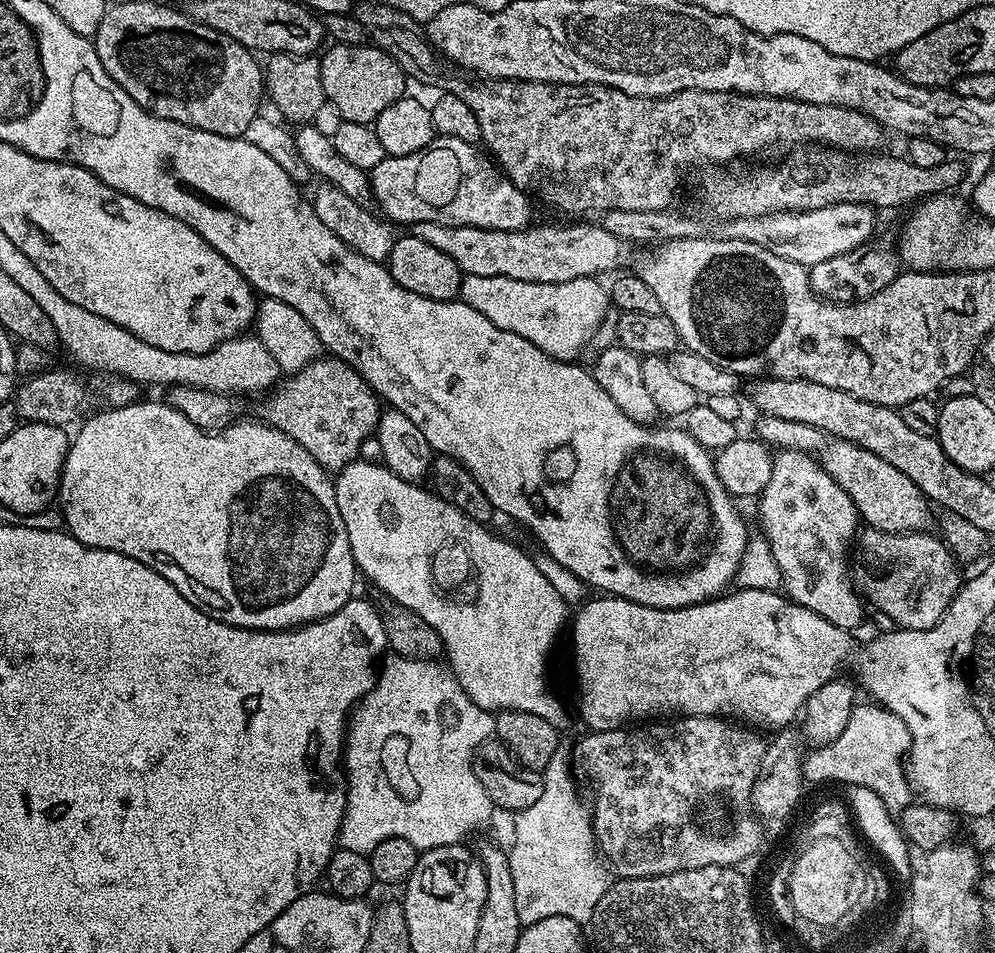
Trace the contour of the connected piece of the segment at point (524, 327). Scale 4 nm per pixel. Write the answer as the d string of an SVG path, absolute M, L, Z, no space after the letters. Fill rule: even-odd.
M464 276L460 281L459 299L474 306L478 314L486 314L494 326L502 326L502 330L510 330L510 334L518 334L518 338L526 338L526 342L534 342L538 350L550 354L559 360L569 362L577 359L580 351L587 349L592 336L604 322L604 317L610 311L610 292L600 285L599 279L587 276L574 278L570 282L518 282L514 278L501 276Z

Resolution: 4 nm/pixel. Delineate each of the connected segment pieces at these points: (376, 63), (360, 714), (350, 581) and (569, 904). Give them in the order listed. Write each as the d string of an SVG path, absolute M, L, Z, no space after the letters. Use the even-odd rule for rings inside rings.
M336 44L333 48L323 49L324 56L319 57L322 90L324 99L338 106L344 120L375 125L378 114L382 114L386 106L405 95L406 77L398 62L390 58L390 54L378 47L364 44Z
M395 654L385 655L378 668L376 683L359 700L356 707L352 709L346 725L342 776L348 785L348 793L346 794L346 810L340 823L339 847L371 854L374 846L378 846L378 842L382 842L386 838L394 838L395 836L406 838L410 842L410 846L414 846L417 850L450 846L451 844L465 841L468 838L466 836L470 835L471 832L476 832L483 824L490 823L492 812L494 813L494 805L490 794L486 794L486 790L482 790L482 782L478 782L478 778L474 774L472 759L476 753L476 747L483 740L493 739L495 731L495 715L482 706L475 704L466 694L466 690L462 690L462 686L456 681L456 677L452 675L451 671L443 663L434 660L419 660L418 658L397 656Z
M148 400L135 402L121 408L109 407L106 412L92 416L71 437L68 453L64 459L64 469L60 471L60 487L58 489L58 505L64 515L63 527L68 535L78 538L91 548L114 550L118 554L126 554L130 558L140 560L147 568L153 568L166 582L170 582L198 610L214 620L221 620L239 628L263 628L279 630L281 628L299 628L302 624L313 624L315 620L334 614L342 605L353 599L352 587L358 581L358 569L352 551L350 538L346 538L346 526L342 522L342 514L338 514L336 501L336 485L333 477L319 462L277 428L259 419L237 419L226 428L205 431L199 428L186 414L178 414L167 402L155 404Z
M567 747L556 751L542 769L542 775L542 795L534 806L526 806L526 810L515 813L512 848L507 849L518 918L524 926L551 916L588 922L602 894L606 894L610 872L596 846L591 811L585 801L584 804L580 801L581 789L574 779L574 764Z

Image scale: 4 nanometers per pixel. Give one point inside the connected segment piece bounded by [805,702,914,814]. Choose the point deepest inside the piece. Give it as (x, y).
(871, 751)

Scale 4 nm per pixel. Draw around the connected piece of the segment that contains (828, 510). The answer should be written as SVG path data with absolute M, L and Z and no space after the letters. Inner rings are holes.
M786 448L773 455L770 482L766 482L766 490L760 492L758 503L759 531L768 540L770 550L773 551L774 560L781 571L782 588L788 599L806 606L806 610L814 610L814 614L826 618L834 626L856 630L864 620L866 604L861 593L854 587L854 577L850 571L850 549L862 524L850 494L846 494L846 490L842 490L842 486L838 486L838 482L834 482L830 474L826 474L815 456Z

